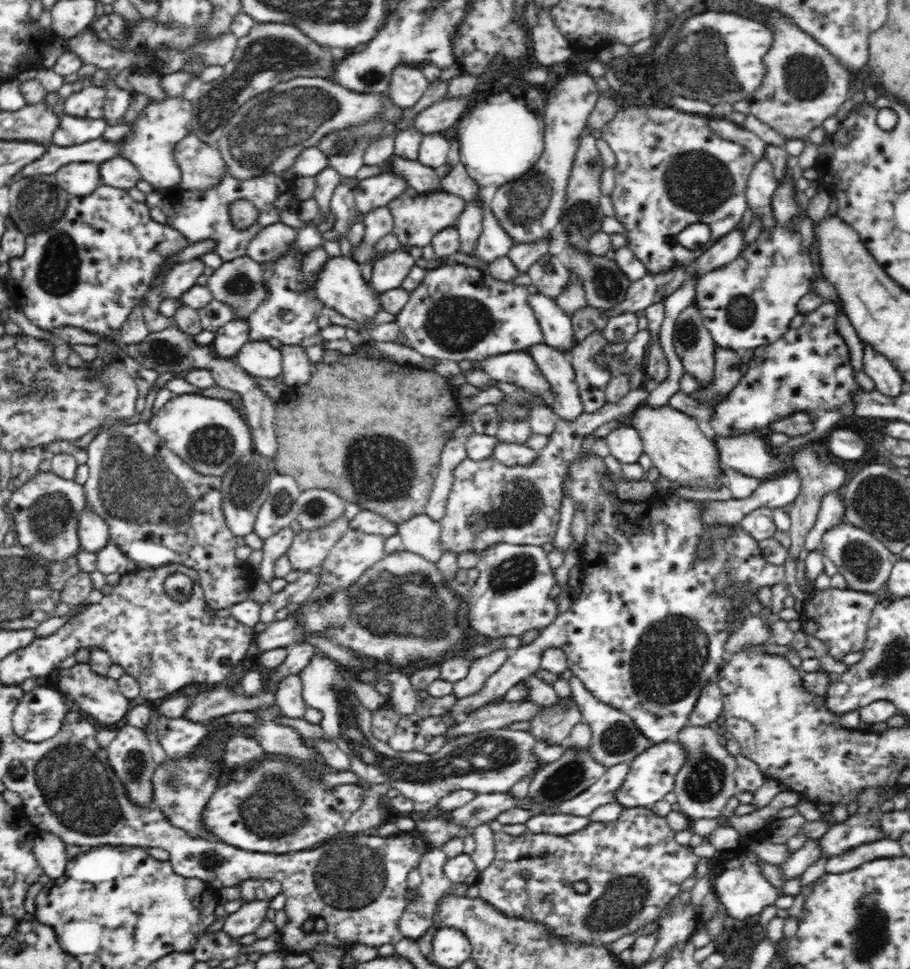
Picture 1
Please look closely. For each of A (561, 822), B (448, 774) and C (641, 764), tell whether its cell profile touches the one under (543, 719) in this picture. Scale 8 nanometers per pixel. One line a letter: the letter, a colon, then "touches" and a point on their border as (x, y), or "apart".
A: apart
B: touches (532, 734)
C: apart

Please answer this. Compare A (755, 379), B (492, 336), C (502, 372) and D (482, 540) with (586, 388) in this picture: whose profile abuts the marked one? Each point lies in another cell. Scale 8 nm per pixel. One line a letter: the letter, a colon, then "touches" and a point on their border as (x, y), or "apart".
A: apart
B: apart
C: apart
D: touches (594, 411)

